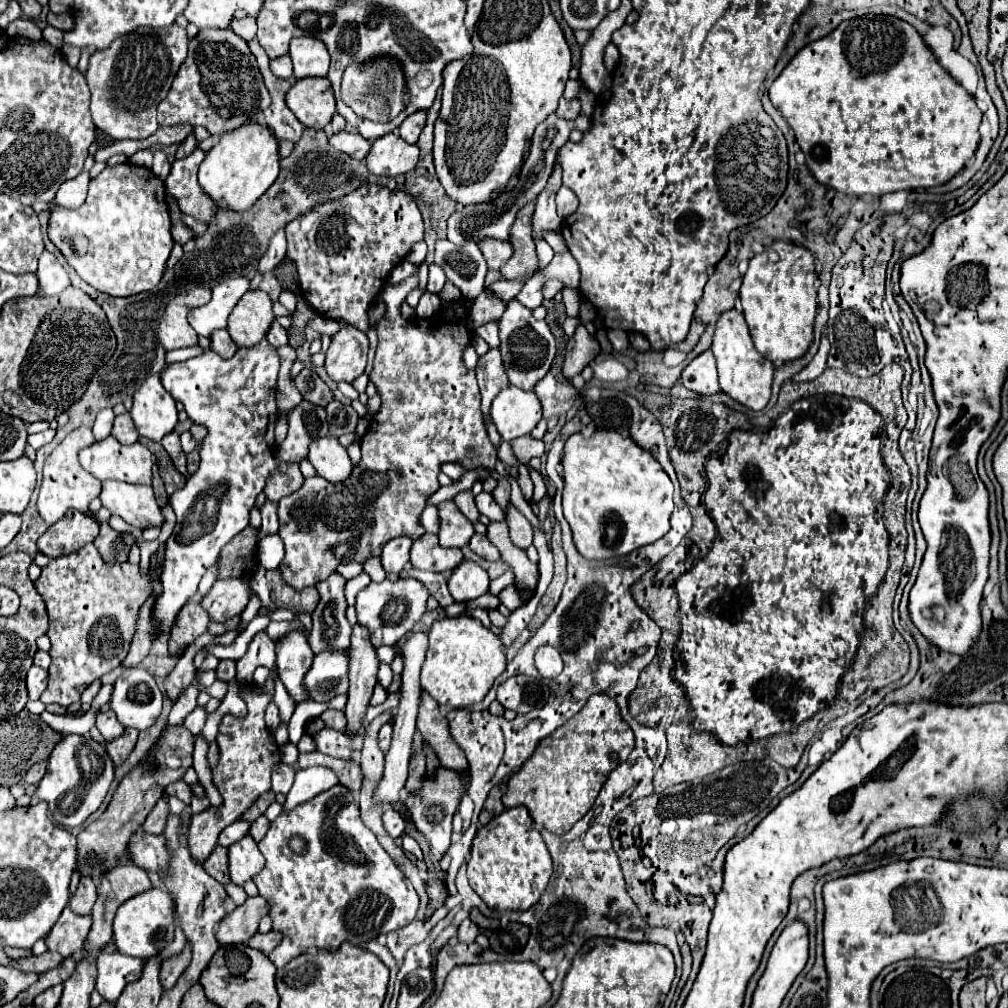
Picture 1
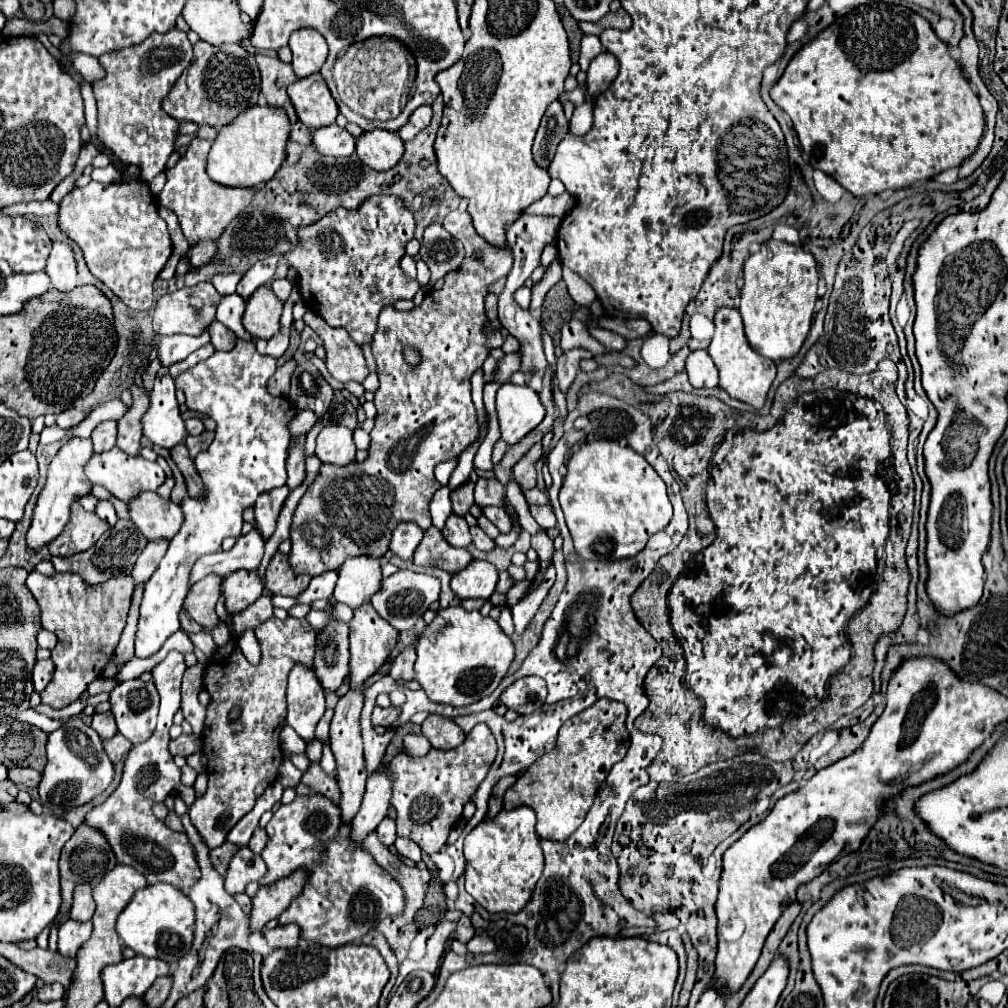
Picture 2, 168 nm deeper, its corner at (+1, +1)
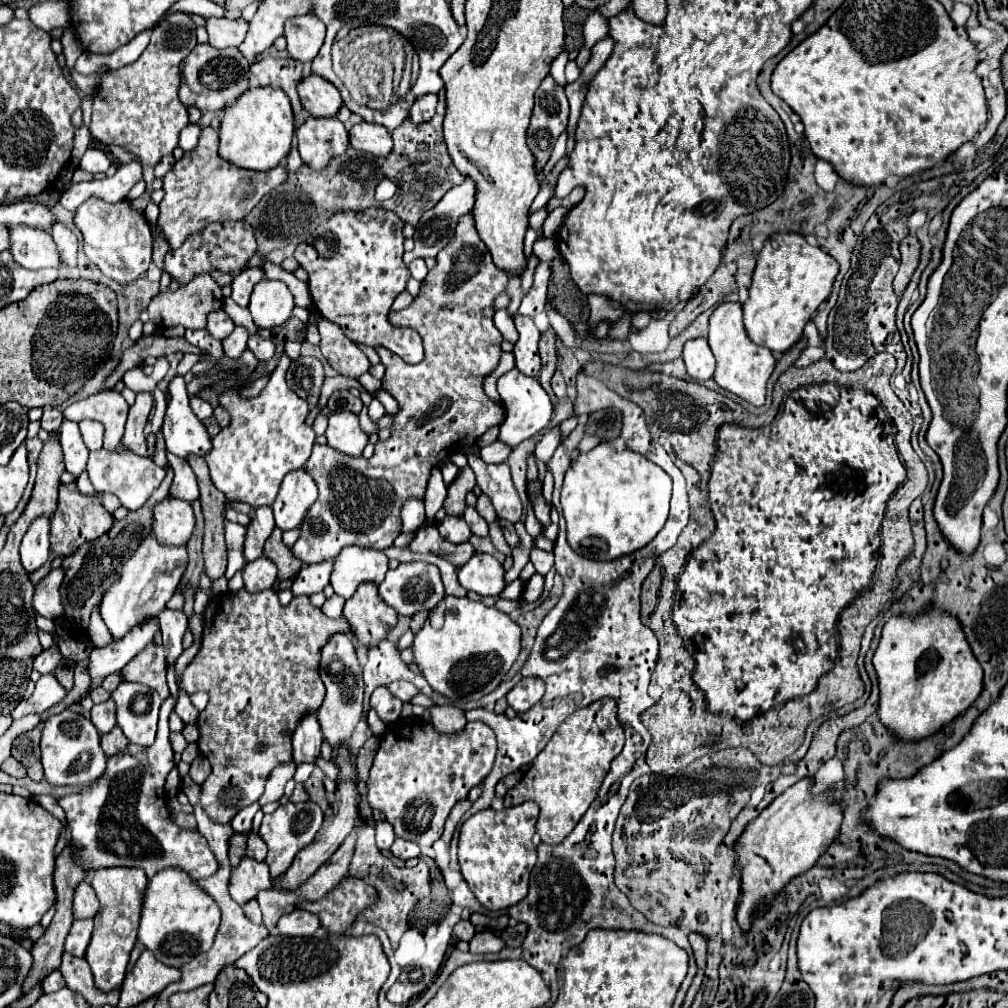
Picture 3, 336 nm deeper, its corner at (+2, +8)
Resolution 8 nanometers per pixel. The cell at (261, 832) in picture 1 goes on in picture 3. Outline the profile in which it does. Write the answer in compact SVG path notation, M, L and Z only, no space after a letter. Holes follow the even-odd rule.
M249 833L249 841L247 841L247 857L255 859L255 861L265 861L267 855L267 847L265 841L257 835L257 833Z

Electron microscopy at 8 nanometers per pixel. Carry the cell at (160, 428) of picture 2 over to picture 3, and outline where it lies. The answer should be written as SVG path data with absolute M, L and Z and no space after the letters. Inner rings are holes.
M175 377L169 383L167 395L171 395L167 415L163 421L167 451L181 459L187 459L189 455L205 457L213 449L211 437L205 425L191 411L183 377Z

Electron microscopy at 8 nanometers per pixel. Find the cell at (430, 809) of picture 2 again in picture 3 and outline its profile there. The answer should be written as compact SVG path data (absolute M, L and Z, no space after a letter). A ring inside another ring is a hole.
M425 719L399 725L395 731L387 729L381 737L367 781L369 807L379 809L385 815L385 819L393 825L397 837L415 841L419 847L431 847L443 835L443 825L453 805L461 799L467 799L469 791L489 775L495 761L495 751L495 735L491 727L481 721L469 721L463 731L457 733L439 733L433 723Z

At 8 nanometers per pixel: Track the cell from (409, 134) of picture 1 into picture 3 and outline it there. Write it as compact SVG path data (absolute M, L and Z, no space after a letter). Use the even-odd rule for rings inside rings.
M423 95L421 99L417 99L417 103L413 103L411 107L413 123L429 121L435 115L435 107L437 107L437 95Z

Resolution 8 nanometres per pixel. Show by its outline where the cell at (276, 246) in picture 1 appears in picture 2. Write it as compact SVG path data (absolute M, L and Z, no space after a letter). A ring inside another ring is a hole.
M270 256L270 258L266 258L266 260L256 262L256 264L244 274L244 278L240 280L236 292L238 292L240 296L248 298L256 288L260 288L260 286L264 286L266 282L270 282L272 276L274 276L274 272L276 272L278 260L280 260L280 256Z

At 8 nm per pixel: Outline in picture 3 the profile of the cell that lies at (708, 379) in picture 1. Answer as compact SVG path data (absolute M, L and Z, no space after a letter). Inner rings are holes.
M707 339L687 341L683 347L683 361L685 361L687 373L695 381L707 381L715 373L715 357L707 345Z

